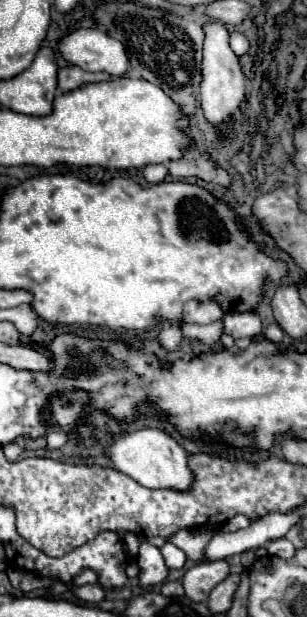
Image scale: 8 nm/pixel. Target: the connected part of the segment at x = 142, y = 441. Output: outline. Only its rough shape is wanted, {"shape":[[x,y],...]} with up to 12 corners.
{"shape":[[163,428],[111,434],[111,466],[145,488],[189,490],[185,448]]}

